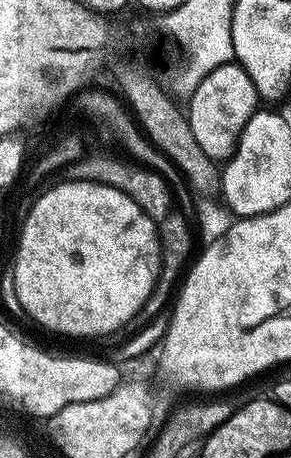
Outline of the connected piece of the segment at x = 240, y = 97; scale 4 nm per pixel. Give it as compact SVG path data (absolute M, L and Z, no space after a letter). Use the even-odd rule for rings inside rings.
M229 63L210 71L202 83L187 98L186 112L190 131L194 131L194 139L198 147L210 155L210 159L217 163L227 162L240 142L240 133L250 123L250 119L258 112L261 104L258 91L254 83L250 83L250 75L241 65Z

